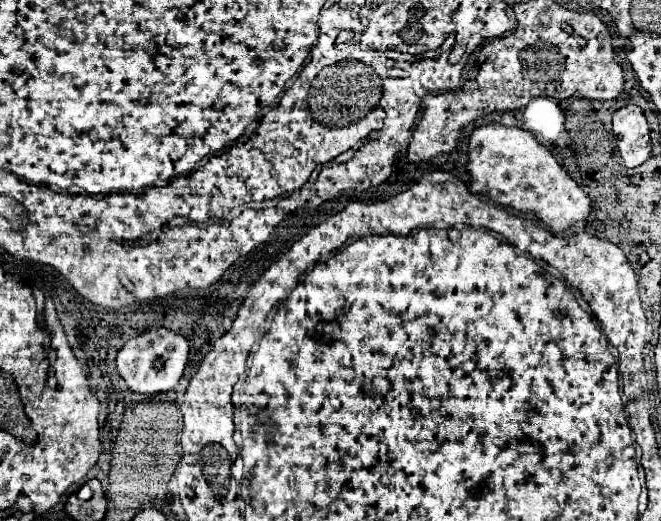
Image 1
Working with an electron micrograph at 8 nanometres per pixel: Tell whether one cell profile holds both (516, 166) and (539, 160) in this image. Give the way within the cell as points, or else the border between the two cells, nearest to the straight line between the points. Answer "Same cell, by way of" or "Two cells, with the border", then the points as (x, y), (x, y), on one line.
Same cell, by way of (528, 160)

